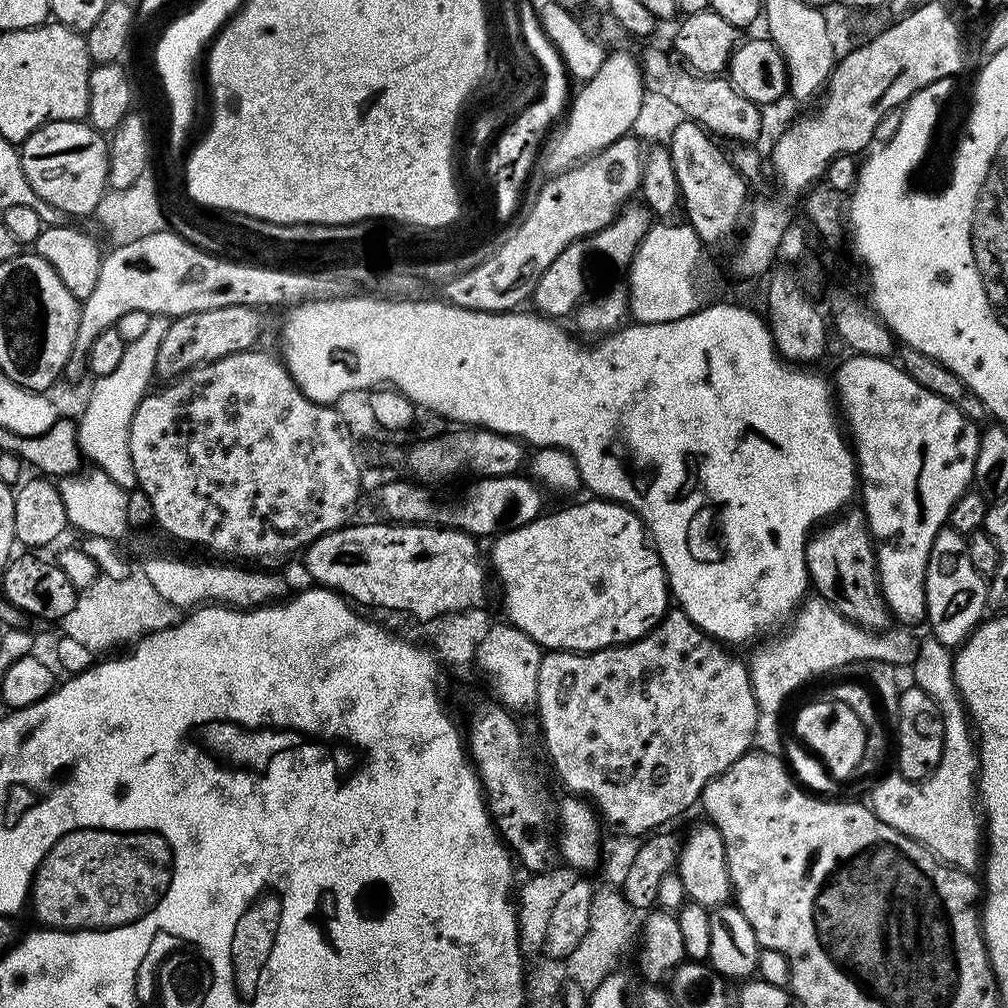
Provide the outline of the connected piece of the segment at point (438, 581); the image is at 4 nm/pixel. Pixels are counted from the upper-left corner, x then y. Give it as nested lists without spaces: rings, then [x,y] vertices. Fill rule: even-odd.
[[[349,522],[344,525],[343,528],[339,528],[338,530],[334,530],[333,532],[327,532],[326,534],[322,534],[318,537],[317,540],[312,541],[311,544],[308,545],[307,548],[304,549],[302,553],[302,559],[304,559],[304,568],[309,572],[310,575],[313,576],[315,583],[322,588],[331,588],[334,592],[339,592],[341,596],[347,598],[349,601],[355,602],[357,605],[365,604],[368,608],[389,608],[392,612],[409,612],[412,616],[417,616],[420,620],[427,620],[427,622],[433,622],[435,620],[439,620],[441,617],[450,615],[452,612],[462,612],[466,611],[470,608],[483,608],[488,604],[488,576],[490,580],[490,572],[486,567],[486,556],[480,553],[480,548],[478,545],[477,537],[472,536],[468,532],[462,532],[459,528],[449,528],[447,526],[441,526],[437,523],[434,524],[398,524],[395,522],[383,522],[384,524],[355,524],[355,522]]]

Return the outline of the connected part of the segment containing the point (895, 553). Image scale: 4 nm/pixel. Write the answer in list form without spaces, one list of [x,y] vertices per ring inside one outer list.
[[[855,354],[847,358],[849,360],[842,361],[836,372],[834,400],[842,413],[850,447],[856,457],[858,496],[864,499],[862,507],[868,516],[868,529],[878,541],[876,569],[880,575],[880,593],[884,595],[889,613],[904,623],[901,625],[912,626],[908,624],[916,624],[919,620],[921,623],[926,617],[924,575],[930,546],[934,546],[934,538],[948,524],[948,515],[958,498],[969,491],[980,432],[977,425],[946,402],[946,398],[922,390],[914,378],[904,373],[899,363]]]

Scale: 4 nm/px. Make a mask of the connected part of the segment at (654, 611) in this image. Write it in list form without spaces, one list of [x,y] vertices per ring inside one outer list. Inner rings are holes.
[[[599,498],[587,499],[582,501],[581,504],[572,504],[569,508],[560,508],[557,512],[545,511],[534,522],[530,522],[526,526],[501,531],[491,541],[493,544],[492,556],[490,552],[490,568],[495,579],[496,576],[500,579],[500,588],[504,591],[504,612],[508,615],[506,617],[507,623],[520,631],[524,631],[533,642],[539,644],[541,649],[544,650],[597,652],[603,648],[612,648],[615,644],[629,644],[638,638],[642,638],[650,630],[657,628],[660,619],[670,608],[668,576],[664,573],[664,563],[660,561],[660,555],[652,547],[648,532],[639,516],[635,512],[631,512],[625,504],[616,504],[612,500],[601,500]]]

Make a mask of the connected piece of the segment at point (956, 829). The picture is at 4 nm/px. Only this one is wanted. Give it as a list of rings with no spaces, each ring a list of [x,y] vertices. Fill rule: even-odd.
[[[928,634],[920,640],[918,658],[910,665],[911,683],[930,694],[944,713],[944,749],[938,766],[922,780],[908,780],[899,774],[882,777],[872,788],[870,807],[886,826],[894,826],[903,836],[923,844],[937,860],[972,870],[982,860],[982,820],[974,803],[978,796],[978,748],[956,690],[953,659],[950,649]]]

